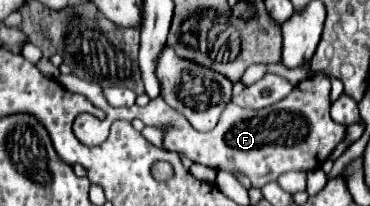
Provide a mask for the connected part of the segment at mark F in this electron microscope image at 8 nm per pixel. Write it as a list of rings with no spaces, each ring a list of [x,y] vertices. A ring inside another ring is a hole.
[[[60,75],[60,85],[64,85],[64,89],[68,89],[70,93],[80,93],[88,97],[96,107],[100,107],[108,115],[110,121],[140,119],[144,121],[144,125],[150,127],[168,127],[164,131],[164,147],[168,151],[180,151],[194,163],[212,169],[228,173],[238,169],[250,177],[252,187],[264,187],[266,183],[276,181],[282,173],[288,171],[312,171],[322,167],[332,149],[346,135],[346,127],[338,125],[330,117],[330,79],[324,75],[314,75],[310,79],[300,81],[288,97],[258,111],[240,109],[238,105],[228,103],[218,125],[208,133],[196,131],[190,125],[190,121],[182,113],[176,113],[170,105],[166,105],[162,97],[152,99],[146,107],[134,105],[130,109],[116,109],[108,105],[102,87],[92,81],[78,79],[76,75]]]

